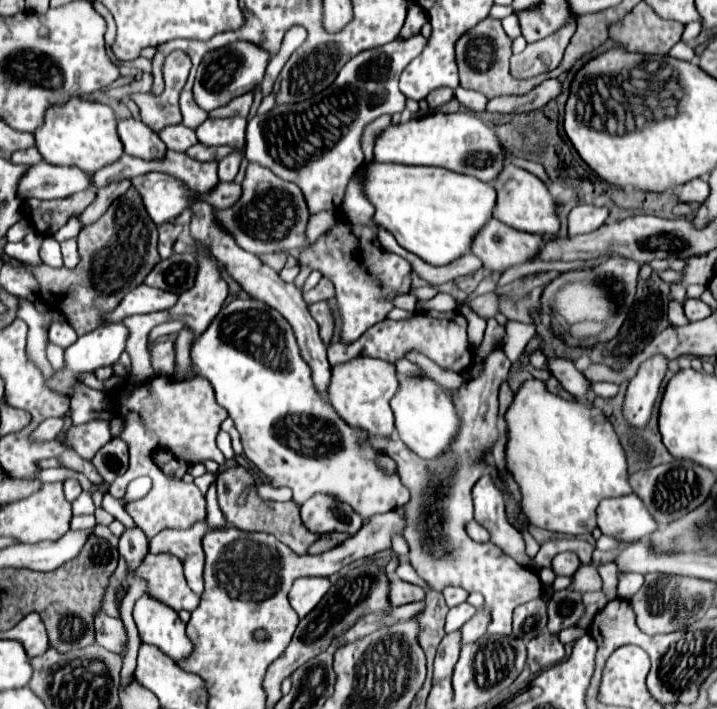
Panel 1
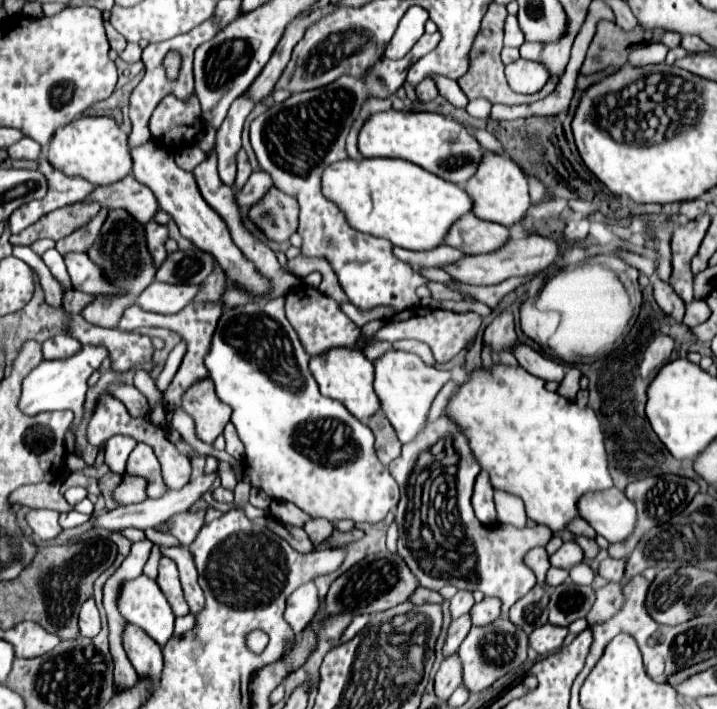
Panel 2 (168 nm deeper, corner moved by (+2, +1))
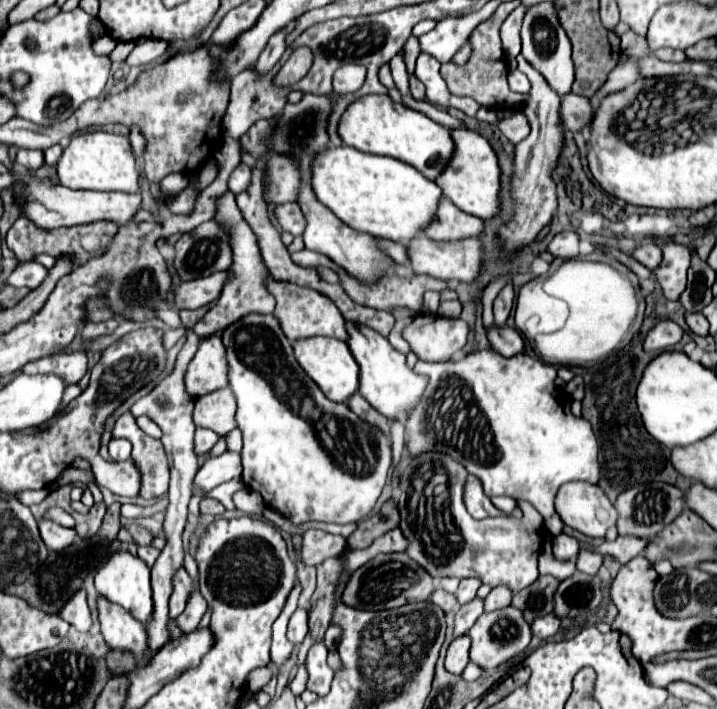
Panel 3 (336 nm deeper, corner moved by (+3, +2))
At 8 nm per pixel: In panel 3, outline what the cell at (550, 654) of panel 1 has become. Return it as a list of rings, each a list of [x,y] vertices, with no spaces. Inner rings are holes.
[[[547,614],[547,616],[541,616],[541,618],[535,618],[533,624],[531,624],[531,630],[535,636],[539,636],[541,640],[553,636],[557,630],[559,630],[559,618],[555,614]]]

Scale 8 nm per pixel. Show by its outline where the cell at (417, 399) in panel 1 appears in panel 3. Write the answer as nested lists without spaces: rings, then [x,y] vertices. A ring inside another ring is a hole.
[[[345,320],[347,330],[347,346],[359,366],[359,394],[383,416],[391,418],[405,418],[407,410],[415,402],[419,402],[419,394],[423,394],[423,386],[427,384],[427,378],[415,374],[405,364],[405,354],[397,352],[385,336],[375,332],[373,328]]]

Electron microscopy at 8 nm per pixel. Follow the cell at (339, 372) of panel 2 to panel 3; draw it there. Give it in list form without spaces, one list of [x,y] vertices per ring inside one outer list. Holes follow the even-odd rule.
[[[315,336],[315,338],[301,338],[293,342],[295,358],[305,370],[305,374],[323,390],[323,394],[333,402],[347,402],[353,392],[359,388],[359,366],[355,364],[355,358],[351,358],[349,346],[343,340],[327,338],[327,336]]]

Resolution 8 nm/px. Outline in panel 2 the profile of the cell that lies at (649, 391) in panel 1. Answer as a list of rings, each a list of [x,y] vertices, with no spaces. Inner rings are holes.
[[[660,337],[654,339],[646,351],[644,351],[644,359],[640,363],[640,377],[648,379],[652,377],[660,367],[664,367],[670,361],[674,349],[674,339],[672,337]]]

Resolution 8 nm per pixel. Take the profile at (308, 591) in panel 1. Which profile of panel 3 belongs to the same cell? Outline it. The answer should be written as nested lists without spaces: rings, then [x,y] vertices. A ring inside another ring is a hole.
[[[297,608],[295,614],[289,620],[289,628],[287,628],[287,640],[295,646],[299,646],[303,642],[303,638],[307,636],[307,612],[303,608]]]

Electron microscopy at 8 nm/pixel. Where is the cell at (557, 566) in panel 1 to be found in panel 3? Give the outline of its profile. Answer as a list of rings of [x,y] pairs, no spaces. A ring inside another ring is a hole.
[[[557,534],[553,538],[553,554],[559,560],[575,560],[577,554],[579,554],[577,538],[573,538],[569,534]]]

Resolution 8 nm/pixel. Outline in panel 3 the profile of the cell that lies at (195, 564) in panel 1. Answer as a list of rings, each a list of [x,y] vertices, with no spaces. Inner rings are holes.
[[[195,590],[195,592],[191,594],[189,602],[187,602],[185,612],[175,620],[177,626],[179,626],[179,630],[181,630],[183,634],[193,632],[193,630],[199,626],[199,622],[201,622],[201,618],[203,618],[205,610],[207,610],[207,602],[205,602],[203,596],[199,594],[199,590]]]

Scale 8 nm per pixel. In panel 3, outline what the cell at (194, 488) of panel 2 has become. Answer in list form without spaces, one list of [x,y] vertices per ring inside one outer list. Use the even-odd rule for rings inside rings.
[[[227,450],[221,456],[215,456],[205,462],[205,466],[195,476],[195,484],[203,492],[211,492],[215,486],[239,476],[241,476],[241,454]]]

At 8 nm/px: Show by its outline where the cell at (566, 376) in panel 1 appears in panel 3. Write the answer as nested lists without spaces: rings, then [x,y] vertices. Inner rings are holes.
[[[493,324],[487,330],[487,338],[491,342],[491,348],[495,352],[499,352],[501,356],[515,356],[515,354],[523,352],[523,348],[525,348],[521,334],[509,326],[495,326]]]

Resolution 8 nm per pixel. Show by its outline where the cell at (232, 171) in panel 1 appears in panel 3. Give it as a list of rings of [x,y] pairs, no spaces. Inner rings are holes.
[[[239,164],[233,174],[231,174],[231,180],[229,180],[229,190],[237,196],[241,194],[243,190],[247,190],[251,184],[251,168],[247,164]]]

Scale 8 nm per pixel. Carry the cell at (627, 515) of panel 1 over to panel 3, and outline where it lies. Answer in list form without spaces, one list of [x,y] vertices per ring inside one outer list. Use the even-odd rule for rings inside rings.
[[[589,482],[563,484],[555,496],[555,512],[563,524],[589,538],[603,538],[619,516],[603,490]]]

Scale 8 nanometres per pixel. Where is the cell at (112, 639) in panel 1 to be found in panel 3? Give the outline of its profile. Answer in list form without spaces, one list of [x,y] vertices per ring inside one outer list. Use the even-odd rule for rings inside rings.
[[[77,590],[61,608],[61,618],[67,620],[71,626],[75,626],[77,630],[89,630],[91,626],[91,614],[87,608],[87,600],[85,600],[85,590]]]

